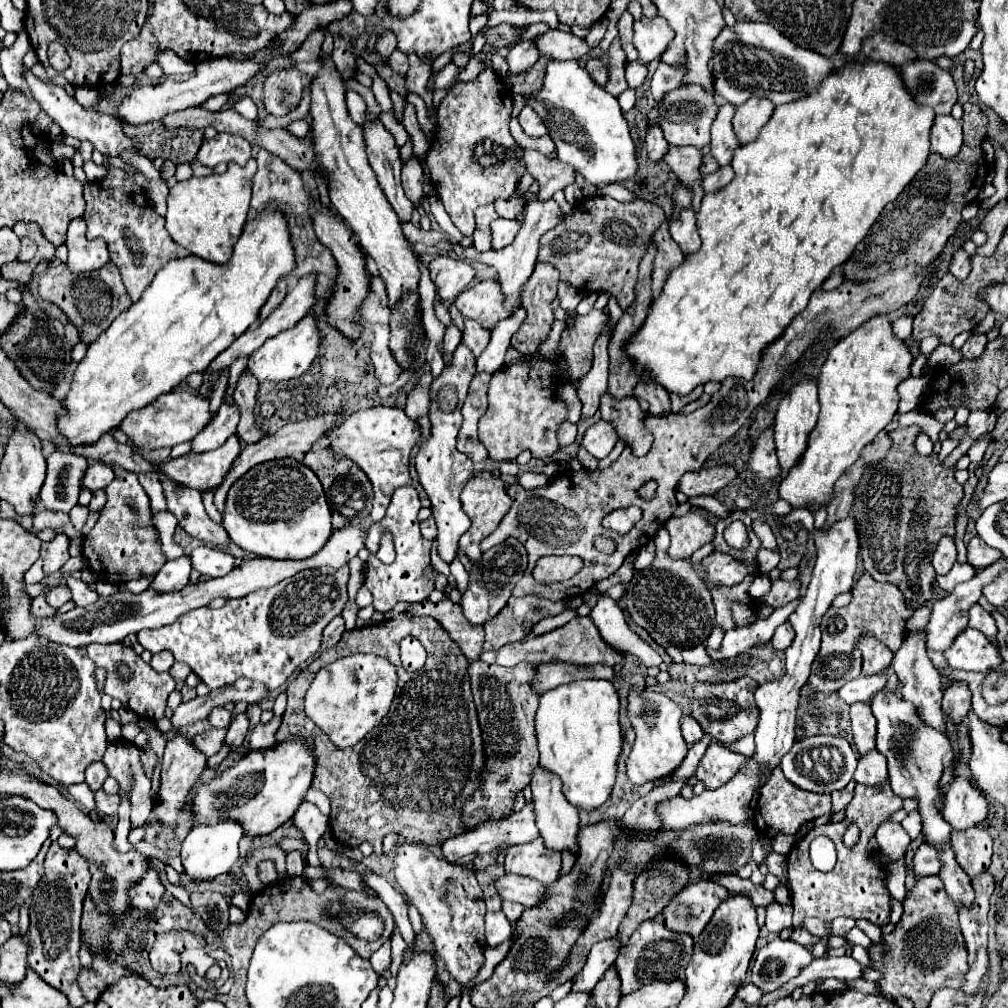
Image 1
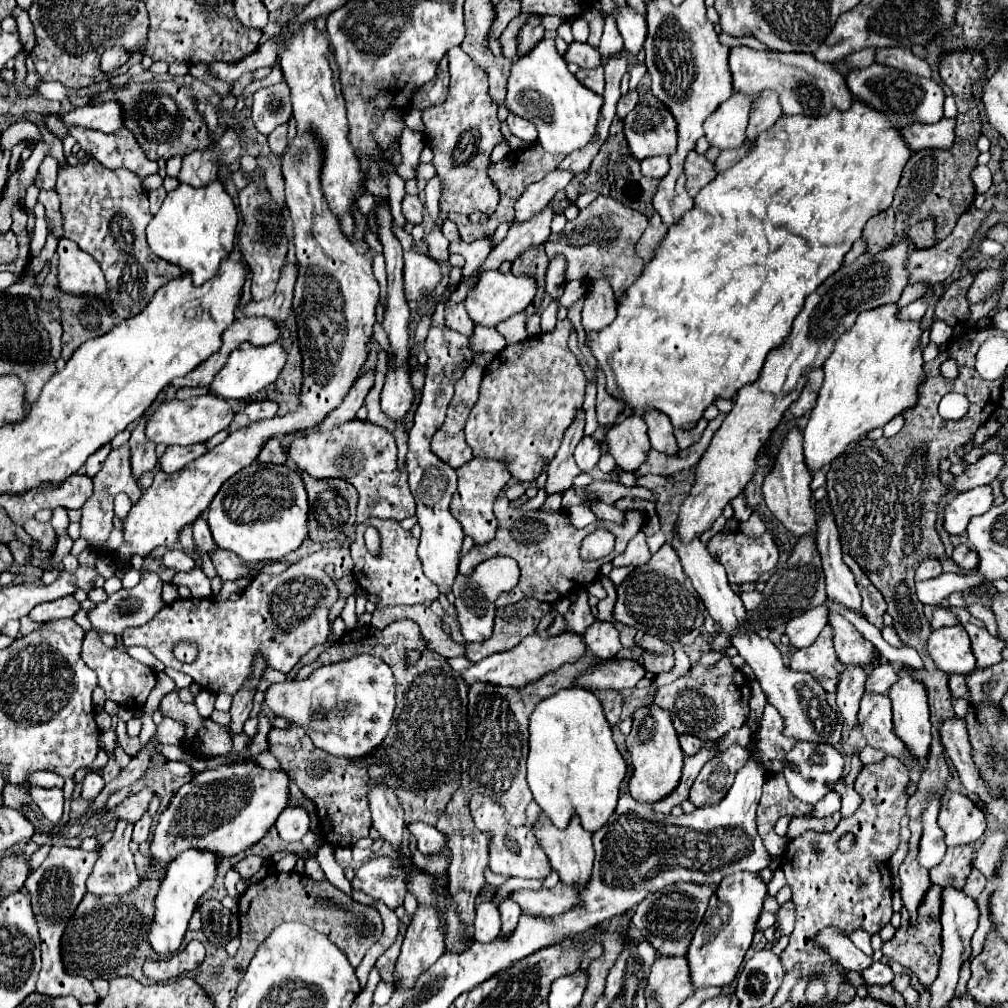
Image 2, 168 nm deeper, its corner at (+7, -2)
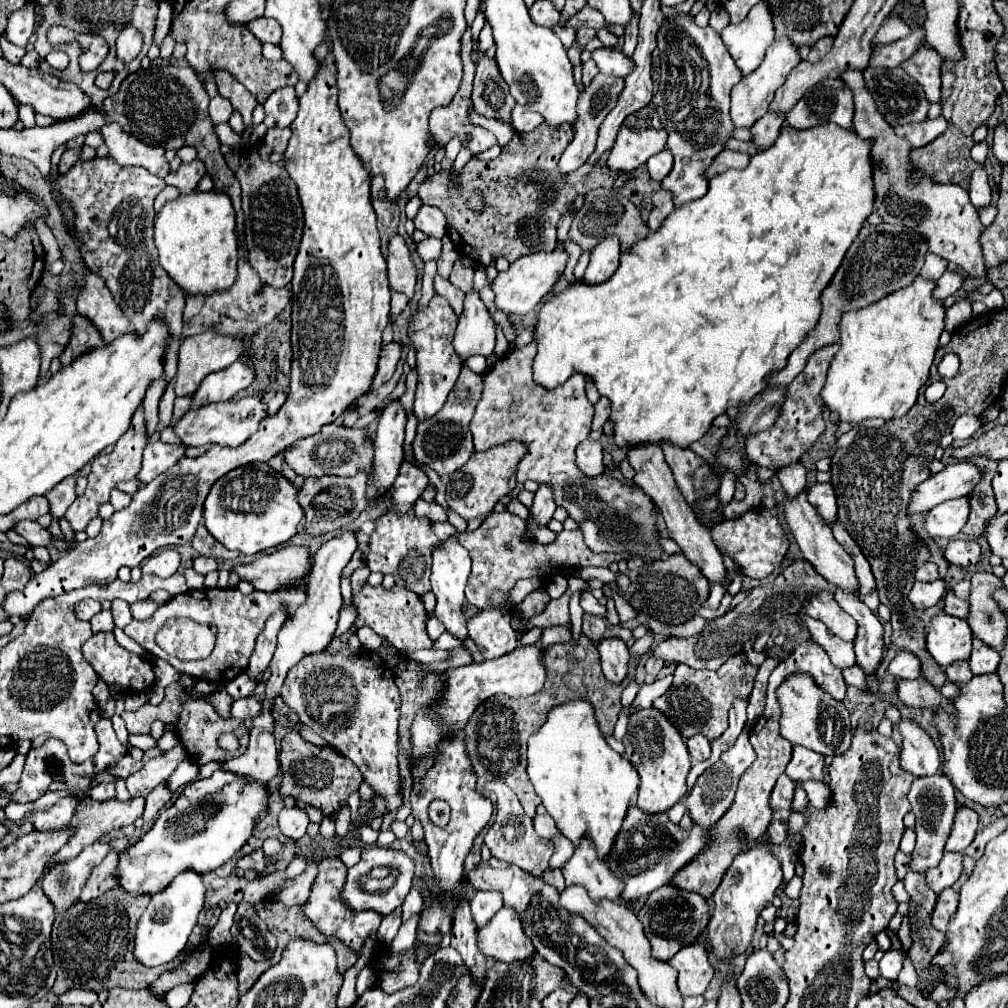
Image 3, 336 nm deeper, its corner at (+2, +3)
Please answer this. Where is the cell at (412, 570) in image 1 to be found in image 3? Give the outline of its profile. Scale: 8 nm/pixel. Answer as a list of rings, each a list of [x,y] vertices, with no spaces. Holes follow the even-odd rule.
[[[414,510],[406,514],[388,512],[376,520],[376,530],[370,536],[370,554],[368,568],[382,574],[392,574],[396,584],[424,594],[430,590],[430,568],[432,568],[432,550],[442,542],[432,532],[432,522],[426,516],[416,516]]]

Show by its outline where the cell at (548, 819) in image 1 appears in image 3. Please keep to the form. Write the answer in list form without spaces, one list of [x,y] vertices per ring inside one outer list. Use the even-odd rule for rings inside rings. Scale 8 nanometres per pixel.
[[[582,842],[574,850],[570,862],[562,868],[568,886],[582,886],[588,896],[598,900],[618,900],[622,894],[622,880],[594,854],[590,842]]]

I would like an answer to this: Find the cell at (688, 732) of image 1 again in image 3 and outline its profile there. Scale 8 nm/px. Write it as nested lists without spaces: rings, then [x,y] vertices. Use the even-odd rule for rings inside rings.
[[[702,734],[690,738],[686,744],[688,744],[688,752],[694,758],[694,762],[702,762],[702,760],[710,758],[710,742],[706,738],[702,738]]]

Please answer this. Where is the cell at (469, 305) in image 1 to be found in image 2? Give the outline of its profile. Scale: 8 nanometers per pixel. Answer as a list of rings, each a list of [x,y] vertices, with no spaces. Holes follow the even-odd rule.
[[[487,271],[481,275],[477,287],[467,295],[463,305],[473,323],[497,327],[499,323],[507,321],[511,315],[521,313],[533,301],[533,295],[535,295],[535,283],[529,277],[515,277],[511,273],[505,275],[501,271]]]

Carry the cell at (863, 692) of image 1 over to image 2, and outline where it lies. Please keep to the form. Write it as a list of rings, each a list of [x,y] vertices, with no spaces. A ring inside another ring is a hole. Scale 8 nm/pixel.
[[[883,661],[883,663],[879,663],[879,665],[867,675],[865,691],[871,691],[871,693],[887,693],[889,687],[893,685],[893,681],[897,681],[897,671],[893,669],[891,663]]]

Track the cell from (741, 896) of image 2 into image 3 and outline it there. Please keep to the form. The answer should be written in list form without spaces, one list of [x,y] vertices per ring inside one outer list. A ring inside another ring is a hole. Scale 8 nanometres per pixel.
[[[766,838],[756,840],[750,848],[746,848],[734,858],[732,866],[728,868],[726,876],[722,878],[718,890],[712,896],[714,912],[706,928],[706,938],[712,944],[714,956],[728,960],[732,954],[740,954],[750,946],[754,938],[756,920],[760,912],[772,904],[772,898],[780,884],[782,884],[780,860],[772,854],[770,842]]]

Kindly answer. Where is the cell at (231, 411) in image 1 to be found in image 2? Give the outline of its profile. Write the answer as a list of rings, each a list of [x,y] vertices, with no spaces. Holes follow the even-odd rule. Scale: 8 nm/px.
[[[193,443],[189,447],[167,447],[165,455],[159,459],[161,469],[165,473],[173,473],[179,471],[181,467],[185,467],[187,463],[191,463],[193,459],[197,459],[199,455],[207,453],[207,445],[205,443]]]

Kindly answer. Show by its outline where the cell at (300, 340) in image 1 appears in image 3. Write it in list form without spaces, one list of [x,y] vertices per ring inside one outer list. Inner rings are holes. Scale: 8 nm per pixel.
[[[248,358],[234,362],[232,366],[208,374],[196,394],[192,396],[190,410],[202,408],[210,402],[222,402],[234,398],[240,390],[246,390],[254,380],[254,368]]]

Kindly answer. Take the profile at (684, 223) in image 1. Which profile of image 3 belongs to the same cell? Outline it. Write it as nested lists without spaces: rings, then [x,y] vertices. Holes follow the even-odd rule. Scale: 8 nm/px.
[[[688,14],[662,22],[658,30],[658,50],[662,74],[658,92],[648,106],[660,116],[662,126],[668,132],[666,148],[674,156],[674,168],[660,186],[674,194],[676,206],[682,206],[708,192],[704,174],[710,162],[724,150],[726,140],[732,138],[730,90],[740,82],[742,72],[730,58],[720,34],[710,26],[696,26],[694,18]]]

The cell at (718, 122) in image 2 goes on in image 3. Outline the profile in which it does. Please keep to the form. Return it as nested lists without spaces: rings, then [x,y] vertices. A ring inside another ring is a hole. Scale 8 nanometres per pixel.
[[[780,38],[774,40],[768,50],[766,56],[762,60],[762,64],[748,76],[744,76],[732,90],[732,108],[730,108],[730,116],[736,128],[750,128],[758,118],[762,118],[768,112],[770,102],[774,100],[776,90],[786,82],[786,76],[800,64],[800,54],[798,48],[788,40],[788,38]]]

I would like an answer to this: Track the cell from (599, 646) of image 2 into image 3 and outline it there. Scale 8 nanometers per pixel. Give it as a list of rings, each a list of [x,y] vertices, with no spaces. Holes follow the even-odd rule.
[[[608,638],[598,644],[598,652],[600,652],[602,672],[606,680],[610,680],[612,684],[620,684],[628,674],[630,654],[628,654],[626,642],[618,638]]]

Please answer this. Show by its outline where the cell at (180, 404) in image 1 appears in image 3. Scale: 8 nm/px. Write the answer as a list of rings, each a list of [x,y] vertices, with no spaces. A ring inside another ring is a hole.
[[[242,396],[228,402],[202,406],[202,410],[188,410],[174,426],[174,432],[186,446],[204,446],[204,444],[240,446],[258,430],[258,424],[264,418],[266,418],[266,404],[258,396]]]

